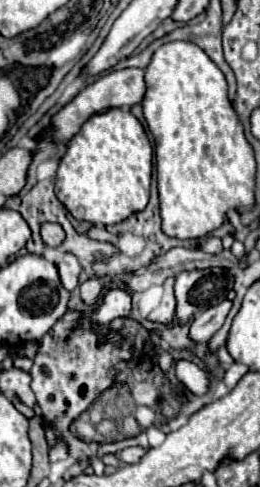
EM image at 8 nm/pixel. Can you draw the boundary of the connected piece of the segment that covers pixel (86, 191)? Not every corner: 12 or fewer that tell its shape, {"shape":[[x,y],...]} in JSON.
{"shape":[[131,112],[91,116],[55,194],[77,220],[147,206],[153,148]]}

